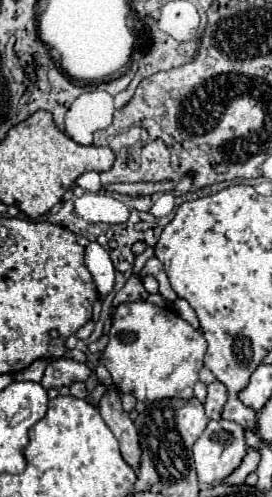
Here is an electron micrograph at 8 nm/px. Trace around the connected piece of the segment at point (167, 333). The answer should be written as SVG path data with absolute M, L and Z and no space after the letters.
M125 302L117 306L113 326L109 332L109 342L103 350L103 364L111 374L113 384L121 394L133 394L145 404L153 404L163 398L193 398L193 386L199 380L199 370L203 368L203 356L207 352L207 342L199 330L187 324L171 308L159 308L149 302Z

